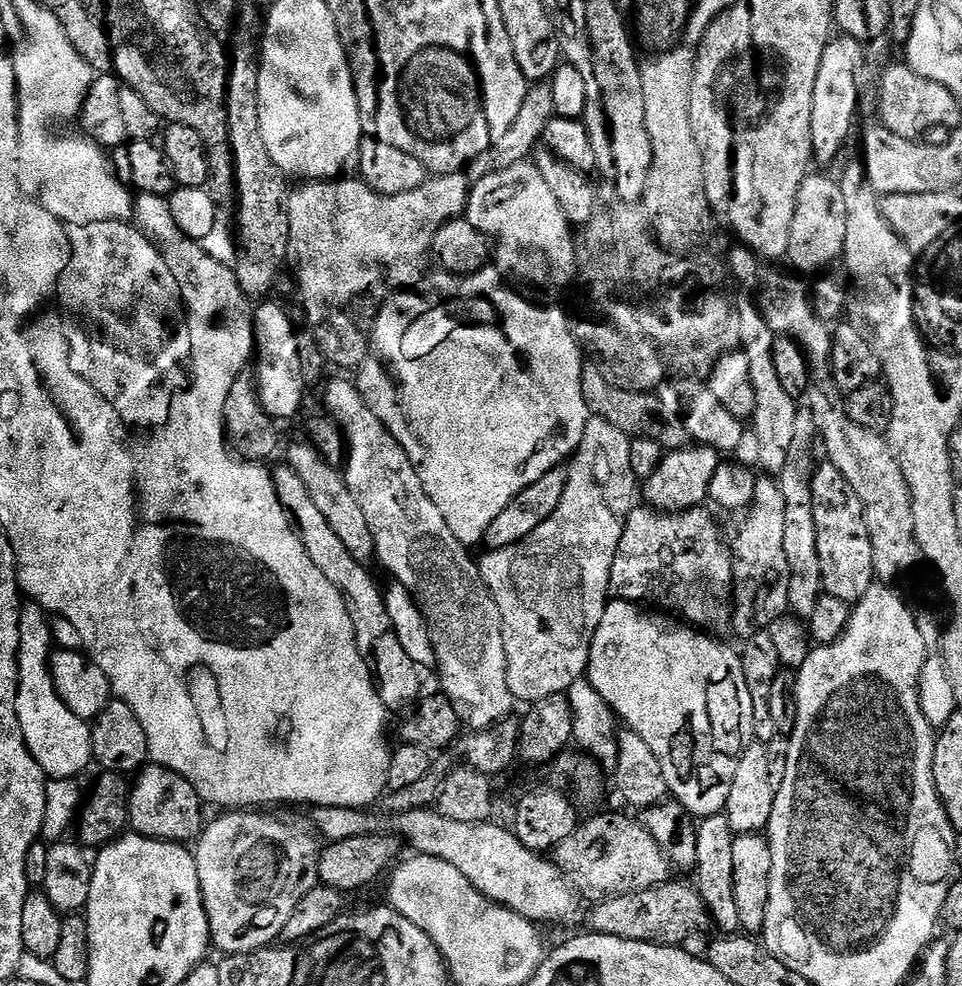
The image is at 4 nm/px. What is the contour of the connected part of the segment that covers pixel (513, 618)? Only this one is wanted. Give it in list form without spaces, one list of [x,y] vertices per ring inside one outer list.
[[[592,416],[582,434],[582,442],[576,447],[576,451],[567,465],[566,494],[562,494],[562,502],[558,502],[558,510],[554,510],[554,514],[550,514],[550,518],[546,518],[546,522],[542,522],[542,526],[535,528],[522,542],[505,548],[493,548],[485,551],[484,557],[479,557],[480,573],[486,586],[492,591],[492,597],[502,618],[506,666],[508,667],[506,682],[512,691],[513,701],[525,700],[525,705],[531,706],[542,698],[550,698],[554,694],[565,694],[568,688],[574,686],[574,682],[581,680],[588,671],[588,655],[592,649],[594,634],[598,630],[598,622],[602,622],[602,614],[610,599],[610,570],[614,566],[614,558],[618,554],[618,542],[622,542],[622,534],[628,528],[630,514],[638,504],[638,481],[630,466],[631,445],[630,437],[622,430],[618,430],[618,426],[610,426],[610,422],[606,422],[601,416]]]

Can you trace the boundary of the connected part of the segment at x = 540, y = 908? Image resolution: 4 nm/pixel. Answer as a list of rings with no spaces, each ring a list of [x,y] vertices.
[[[338,806],[313,807],[311,812],[316,819],[315,831],[328,842],[384,834],[391,829],[407,847],[409,844],[413,848],[413,853],[450,862],[454,870],[462,870],[462,878],[471,882],[483,896],[541,925],[551,920],[568,920],[580,908],[581,897],[565,878],[564,871],[547,855],[522,846],[511,827],[503,828],[497,822],[454,822],[454,818],[446,818],[432,806],[385,817],[371,816],[373,813],[368,810]]]

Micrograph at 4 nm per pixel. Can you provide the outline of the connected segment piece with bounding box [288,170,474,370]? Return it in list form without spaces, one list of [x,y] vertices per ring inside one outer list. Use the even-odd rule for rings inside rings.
[[[461,170],[459,172],[445,172],[443,174],[433,175],[426,182],[422,182],[422,186],[418,186],[418,190],[410,190],[406,194],[394,194],[393,196],[383,196],[382,193],[376,192],[370,187],[370,185],[364,183],[363,180],[359,178],[353,178],[353,180],[344,180],[345,178],[337,178],[334,180],[314,180],[311,182],[301,183],[300,188],[293,187],[291,191],[288,193],[288,217],[290,218],[290,242],[288,243],[288,255],[290,257],[290,268],[292,264],[292,268],[294,271],[294,279],[298,285],[298,296],[304,299],[304,312],[308,315],[308,322],[306,322],[307,327],[312,330],[313,334],[316,335],[317,344],[321,348],[321,352],[324,355],[327,363],[329,365],[334,366],[337,364],[340,368],[352,368],[352,370],[359,369],[360,365],[364,363],[365,358],[368,356],[368,343],[372,340],[372,327],[376,325],[376,319],[378,318],[378,314],[380,313],[380,309],[383,308],[385,300],[388,299],[389,296],[401,291],[401,290],[412,290],[417,287],[421,283],[420,279],[424,276],[424,271],[427,270],[428,264],[430,268],[430,261],[432,260],[432,243],[434,242],[434,234],[438,230],[442,230],[442,226],[447,222],[447,220],[455,220],[457,218],[463,217],[465,213],[468,211],[468,199],[470,198],[470,194],[472,193],[472,185],[474,183],[473,177],[467,176],[467,171]]]

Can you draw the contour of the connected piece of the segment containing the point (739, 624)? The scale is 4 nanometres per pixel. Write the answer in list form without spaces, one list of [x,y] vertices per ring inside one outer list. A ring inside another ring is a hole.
[[[764,474],[755,481],[753,500],[747,509],[744,525],[734,540],[732,569],[732,627],[740,638],[768,630],[776,618],[789,611],[792,572],[785,551],[786,498],[779,479]],[[748,516],[748,517],[746,517]]]

